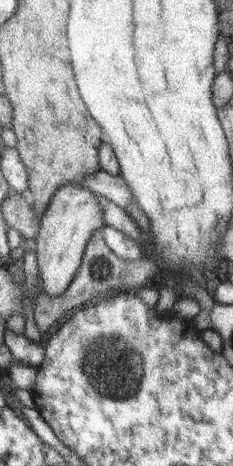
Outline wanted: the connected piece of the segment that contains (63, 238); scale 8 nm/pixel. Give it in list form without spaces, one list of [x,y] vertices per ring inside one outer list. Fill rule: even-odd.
[[[68,184],[56,190],[47,211],[40,216],[40,230],[35,239],[40,281],[47,299],[67,290],[76,272],[82,267],[89,240],[96,230],[104,227],[104,209],[92,190],[80,184]]]

